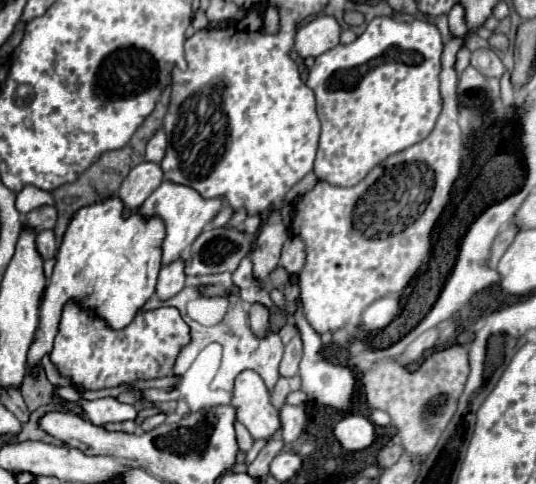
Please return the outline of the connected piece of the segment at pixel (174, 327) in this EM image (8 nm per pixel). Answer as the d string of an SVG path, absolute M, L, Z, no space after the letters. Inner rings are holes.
M80 303L64 305L58 335L50 351L50 361L58 373L82 389L110 389L124 383L136 383L172 373L172 363L182 347L188 345L190 331L176 307L158 307L152 311L138 311L132 323L120 331L108 327L104 319L94 317Z

